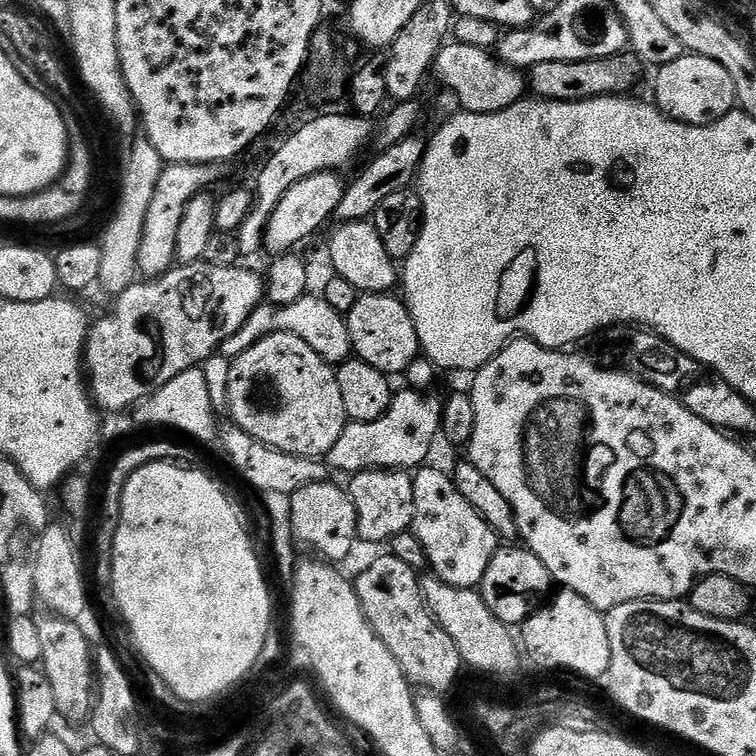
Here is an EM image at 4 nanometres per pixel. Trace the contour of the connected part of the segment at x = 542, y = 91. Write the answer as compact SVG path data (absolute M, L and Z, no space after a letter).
M621 54L607 56L601 60L583 60L582 62L538 62L538 66L527 69L526 84L533 97L554 102L582 102L593 100L599 96L618 96L631 93L631 88L636 84L636 75L642 71L635 55Z

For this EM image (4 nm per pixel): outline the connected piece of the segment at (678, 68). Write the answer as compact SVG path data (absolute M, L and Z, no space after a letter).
M685 54L674 62L659 65L657 72L660 73L656 76L654 104L670 120L706 126L718 122L737 107L734 78L718 62L710 62L710 58Z

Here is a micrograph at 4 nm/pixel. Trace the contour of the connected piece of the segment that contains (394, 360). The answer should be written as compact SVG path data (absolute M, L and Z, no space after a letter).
M366 292L357 295L352 309L346 313L350 342L355 359L374 366L389 378L404 374L412 362L421 355L418 330L407 303L392 292Z

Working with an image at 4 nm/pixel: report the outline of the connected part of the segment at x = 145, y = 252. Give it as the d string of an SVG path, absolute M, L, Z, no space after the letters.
M224 161L212 164L172 164L164 168L146 212L146 225L143 226L137 264L137 269L143 277L162 276L175 265L178 227L185 207L193 197L208 189L206 187L226 181L232 167L234 166L231 161Z

